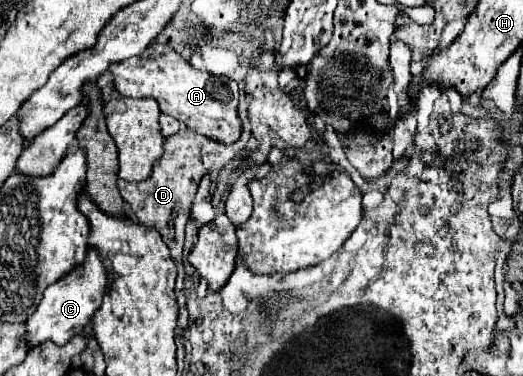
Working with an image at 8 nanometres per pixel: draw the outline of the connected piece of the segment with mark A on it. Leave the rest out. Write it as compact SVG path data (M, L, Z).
M154 42L148 50L144 50L144 54L140 54L140 58L118 62L110 72L114 74L116 90L122 96L138 100L154 98L162 114L174 116L196 134L220 144L234 144L242 134L242 122L238 118L238 84L228 78L196 70L166 44Z

